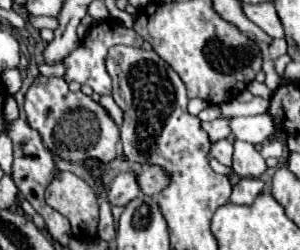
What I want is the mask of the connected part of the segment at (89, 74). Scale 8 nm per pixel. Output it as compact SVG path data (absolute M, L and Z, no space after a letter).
M103 20L103 22L97 22L89 28L87 36L81 40L81 44L77 46L77 50L73 50L65 60L63 64L67 66L67 76L65 80L67 82L79 82L79 84L89 84L93 88L93 92L97 92L99 96L103 94L111 94L111 76L105 68L105 58L107 58L107 52L111 46L115 44L125 44L125 46L141 46L143 44L143 38L135 32L135 30L129 30L125 26L121 26L119 22L115 20Z

